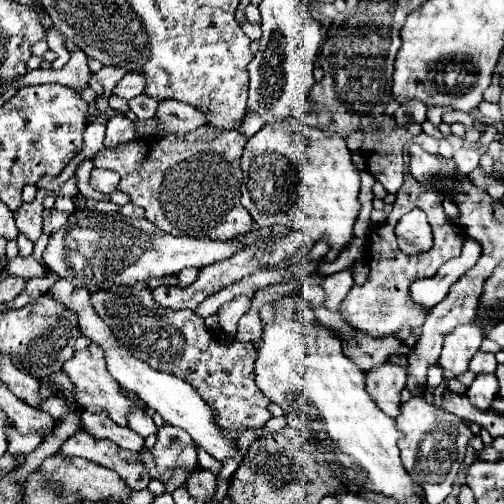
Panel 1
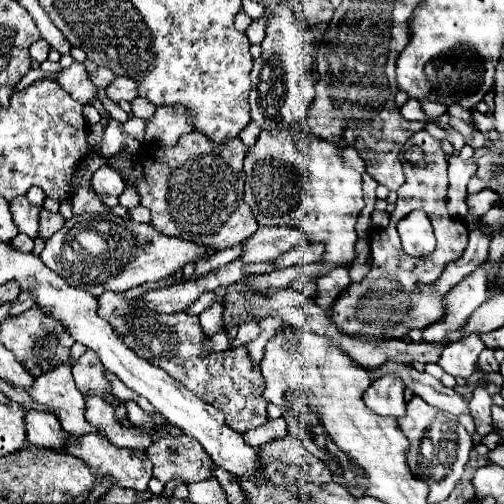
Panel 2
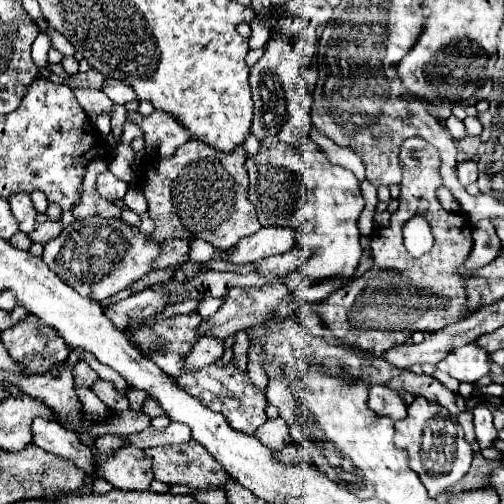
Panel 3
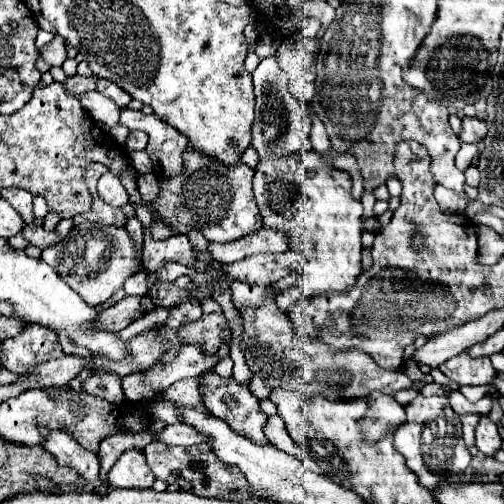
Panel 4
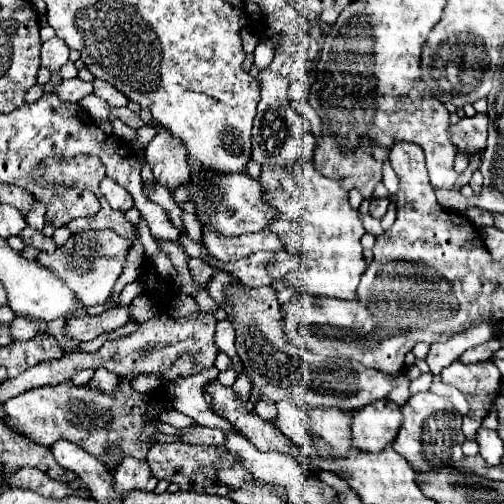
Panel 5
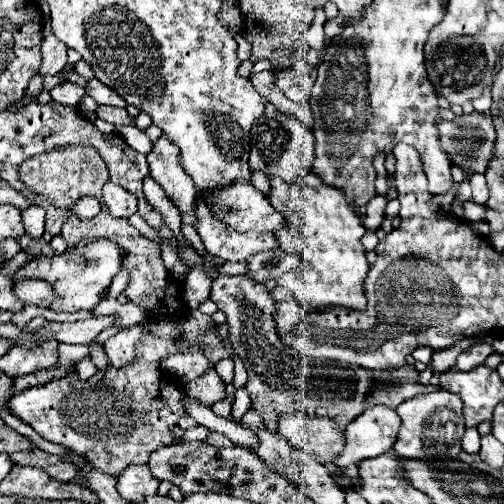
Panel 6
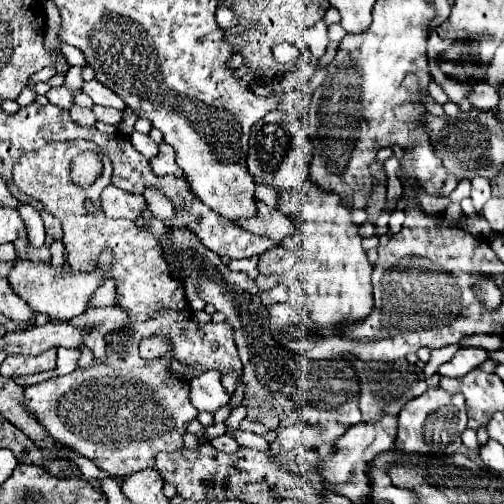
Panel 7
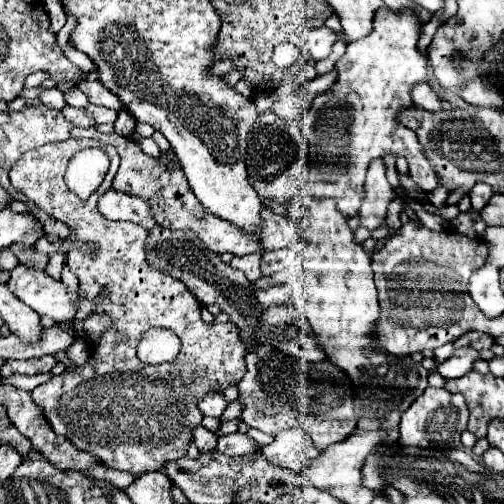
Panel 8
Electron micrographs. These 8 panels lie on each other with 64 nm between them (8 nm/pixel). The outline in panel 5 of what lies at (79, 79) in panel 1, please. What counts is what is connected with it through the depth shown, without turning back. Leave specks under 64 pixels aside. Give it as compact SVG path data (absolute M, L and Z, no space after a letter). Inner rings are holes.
M94 94L86 96L84 100L80 100L80 106L82 106L94 120L110 120L110 118L108 118L110 106L104 104L104 100L100 100L100 98L94 96ZM110 120L112 122L113 133L127 141L128 143L135 143L136 141L136 130L125 125L120 120Z

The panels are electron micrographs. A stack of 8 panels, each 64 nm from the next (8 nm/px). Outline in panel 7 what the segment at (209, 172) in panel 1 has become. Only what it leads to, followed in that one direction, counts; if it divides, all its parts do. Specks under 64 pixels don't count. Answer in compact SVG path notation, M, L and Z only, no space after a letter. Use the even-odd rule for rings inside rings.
M258 202L258 214L252 220L240 220L236 222L238 226L258 234L258 236L268 236L272 238L276 244L280 244L286 236L290 236L294 232L294 224L290 218L286 218L284 214L280 214L278 210L268 208L266 204Z

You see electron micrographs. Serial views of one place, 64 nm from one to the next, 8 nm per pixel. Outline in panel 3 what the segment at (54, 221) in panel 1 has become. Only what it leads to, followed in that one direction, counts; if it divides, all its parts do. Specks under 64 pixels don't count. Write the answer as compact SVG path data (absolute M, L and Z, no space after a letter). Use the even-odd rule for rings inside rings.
M42 218L34 230L28 234L28 238L34 242L34 244L46 244L48 240L56 238L58 234L62 232L62 224L60 222L50 222L48 218Z

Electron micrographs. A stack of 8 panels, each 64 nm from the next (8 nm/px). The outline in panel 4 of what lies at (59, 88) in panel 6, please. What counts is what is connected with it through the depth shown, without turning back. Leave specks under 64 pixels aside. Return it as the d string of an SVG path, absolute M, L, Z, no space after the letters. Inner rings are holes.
M72 76L72 78L68 78L66 82L64 82L64 88L66 88L66 92L70 92L72 96L82 96L82 94L86 94L86 92L90 92L90 90L96 90L96 76Z

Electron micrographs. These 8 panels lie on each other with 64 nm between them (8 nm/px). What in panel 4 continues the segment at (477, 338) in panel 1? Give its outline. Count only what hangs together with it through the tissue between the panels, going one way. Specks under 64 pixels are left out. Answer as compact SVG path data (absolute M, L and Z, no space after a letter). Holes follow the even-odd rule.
M468 352L454 356L452 360L448 360L448 364L442 364L440 370L460 388L462 386L490 386L498 374L490 358L470 358Z

